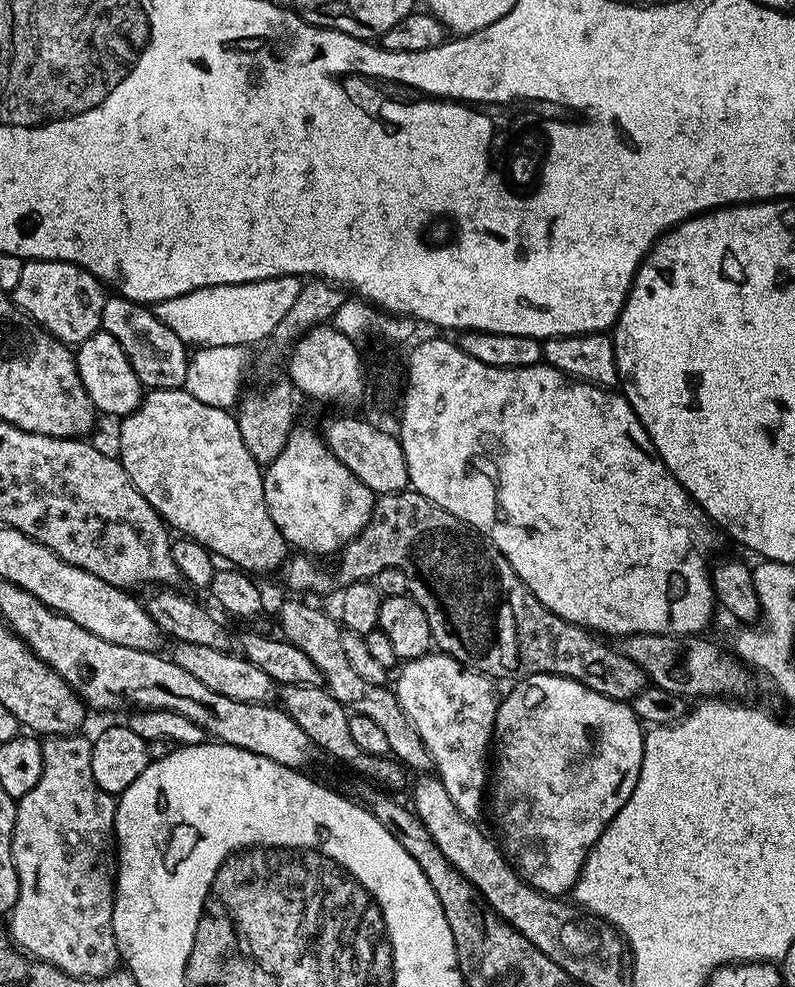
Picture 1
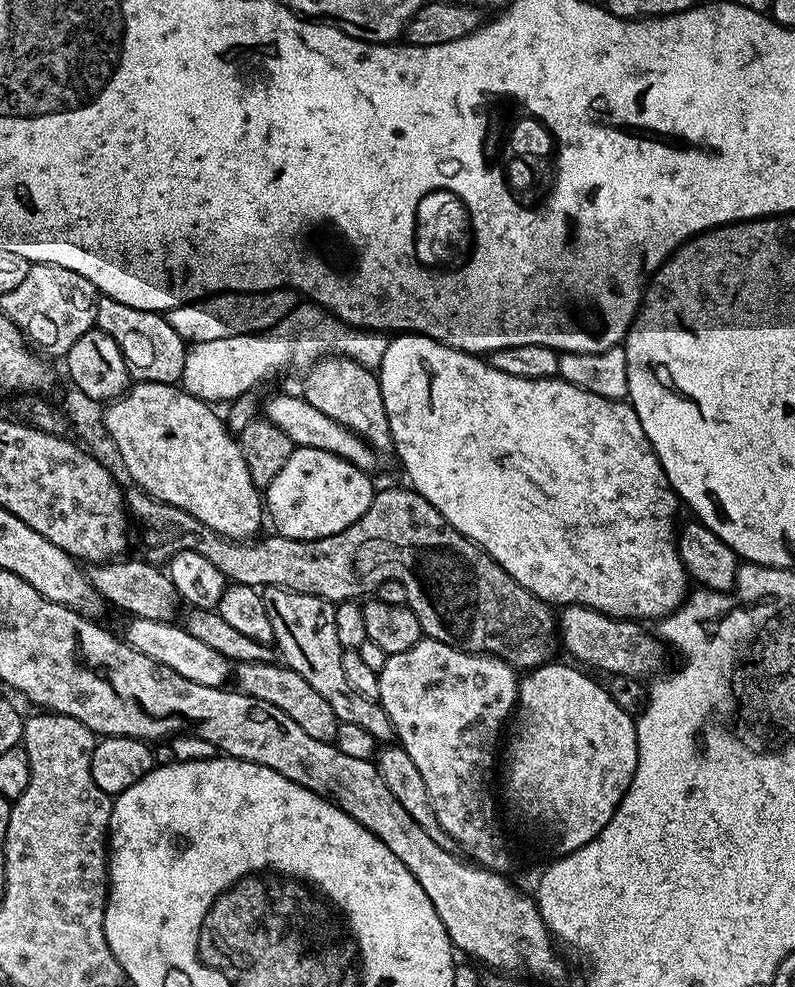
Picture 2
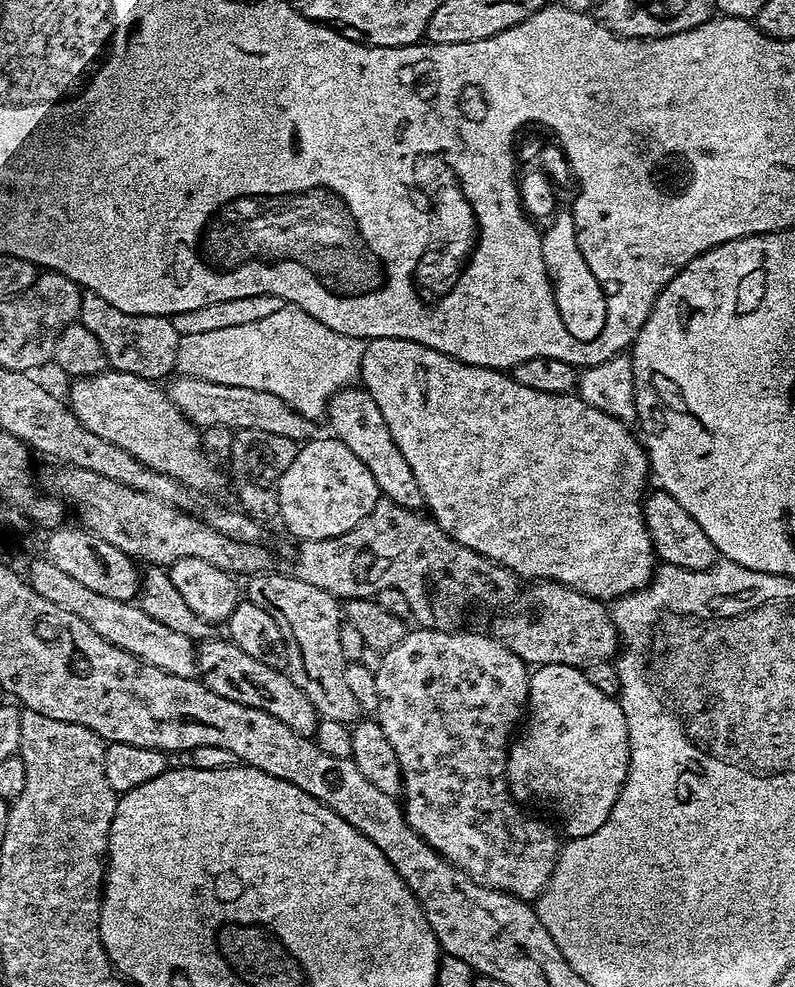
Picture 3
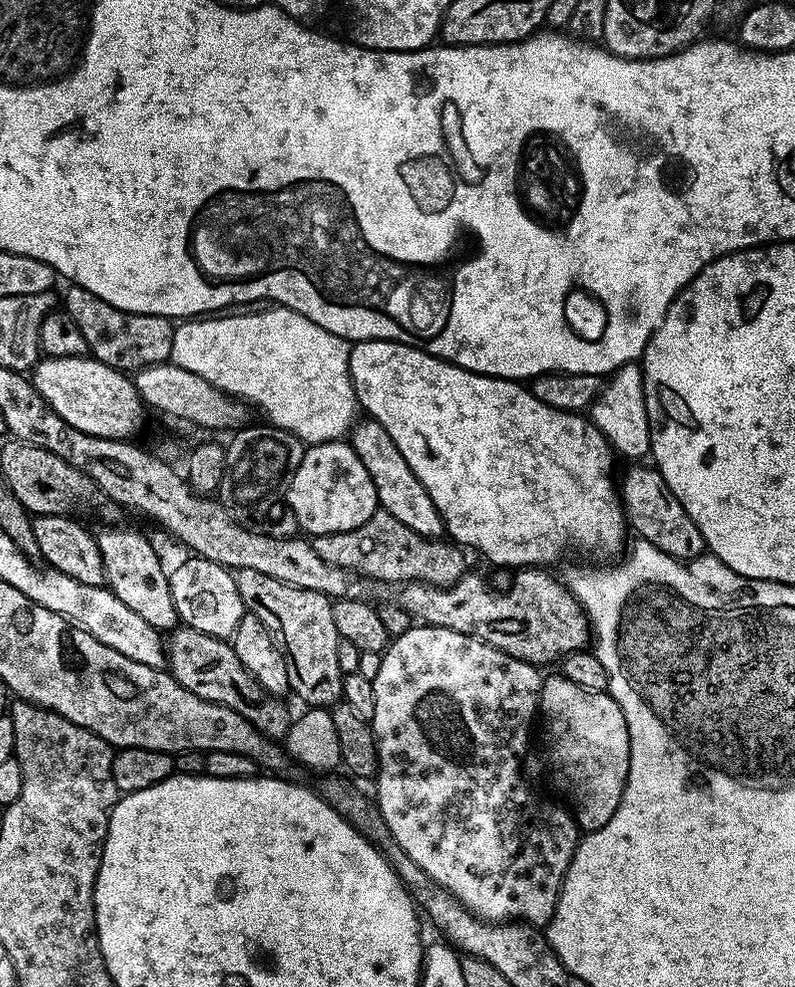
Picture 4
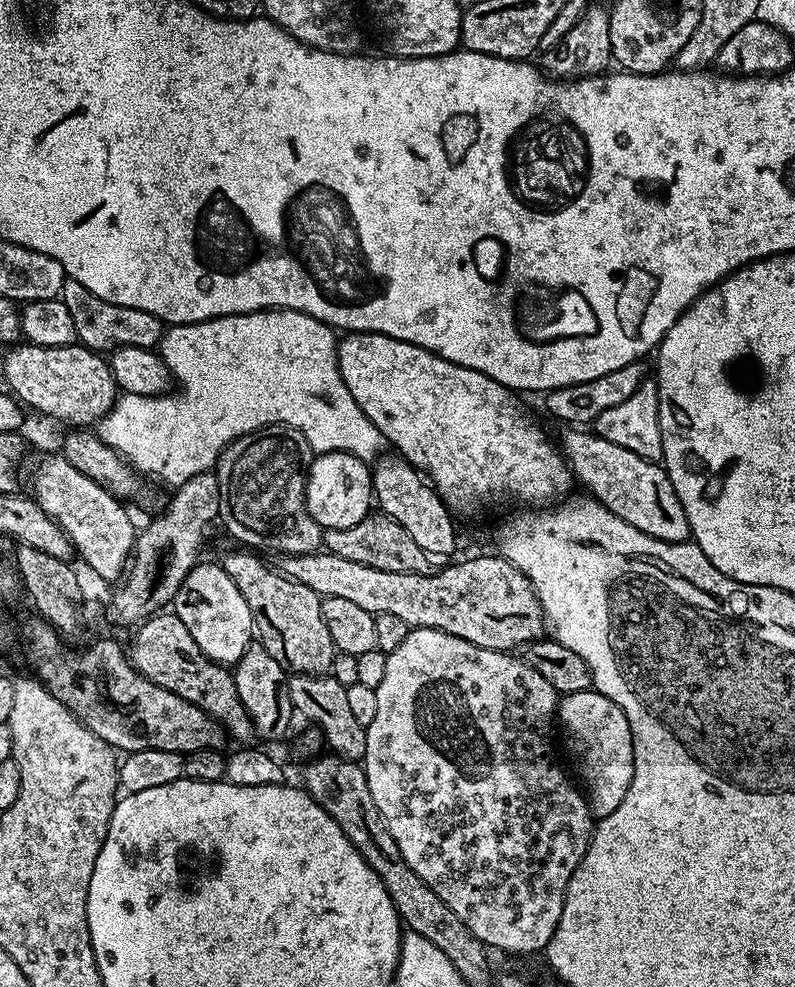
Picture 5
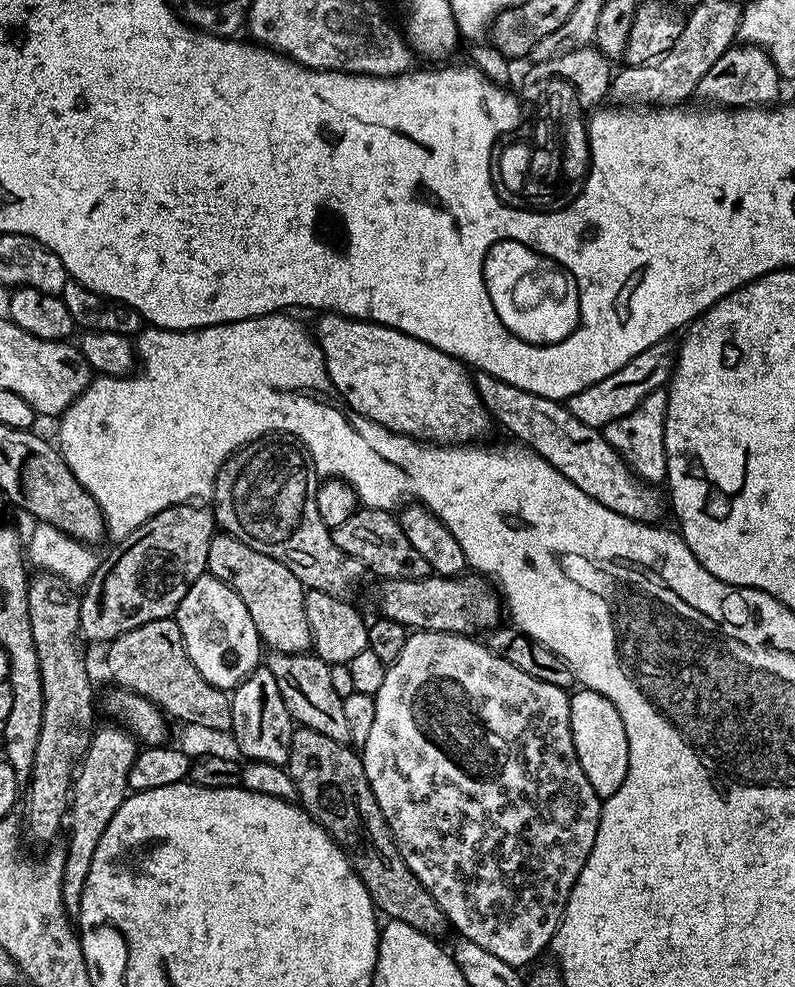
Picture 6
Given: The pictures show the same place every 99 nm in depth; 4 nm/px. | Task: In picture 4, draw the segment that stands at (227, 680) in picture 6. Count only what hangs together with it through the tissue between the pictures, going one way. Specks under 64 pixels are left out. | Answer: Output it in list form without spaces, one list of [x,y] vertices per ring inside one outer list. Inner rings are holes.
[[[188,558],[176,569],[171,569],[168,581],[172,591],[172,605],[176,608],[177,617],[187,627],[198,630],[202,634],[210,634],[221,638],[236,635],[236,627],[246,614],[242,598],[238,594],[236,577],[227,568],[209,560]]]

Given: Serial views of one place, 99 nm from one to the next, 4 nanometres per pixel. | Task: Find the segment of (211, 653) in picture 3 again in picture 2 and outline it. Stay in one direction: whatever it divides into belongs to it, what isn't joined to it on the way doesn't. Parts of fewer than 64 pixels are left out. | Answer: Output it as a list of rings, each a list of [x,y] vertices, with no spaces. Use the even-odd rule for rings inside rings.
[[[280,662],[236,664],[234,684],[239,691],[246,695],[262,698],[262,702],[270,702],[270,706],[278,706],[278,710],[290,714],[290,718],[294,718],[294,722],[298,722],[298,726],[302,726],[302,730],[306,730],[306,734],[310,734],[310,738],[335,741],[338,721],[334,710],[330,710],[326,698],[322,698],[322,694],[318,694],[318,690],[314,690],[314,686],[310,686],[310,682],[306,682],[302,678],[302,674],[298,674],[294,669]]]

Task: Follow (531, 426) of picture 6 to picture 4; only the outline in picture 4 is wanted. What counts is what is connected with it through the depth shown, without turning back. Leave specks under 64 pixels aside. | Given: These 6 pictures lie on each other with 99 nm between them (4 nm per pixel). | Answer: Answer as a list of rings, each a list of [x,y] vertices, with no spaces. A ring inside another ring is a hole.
[[[632,466],[632,469],[625,474],[624,481],[621,479],[618,484],[627,527],[631,531],[633,528],[639,539],[650,542],[650,546],[658,546],[658,550],[670,554],[675,560],[687,562],[705,555],[706,545],[702,538],[702,530],[694,526],[690,514],[686,514],[682,502],[674,498],[662,474],[652,466],[640,467],[644,466]]]

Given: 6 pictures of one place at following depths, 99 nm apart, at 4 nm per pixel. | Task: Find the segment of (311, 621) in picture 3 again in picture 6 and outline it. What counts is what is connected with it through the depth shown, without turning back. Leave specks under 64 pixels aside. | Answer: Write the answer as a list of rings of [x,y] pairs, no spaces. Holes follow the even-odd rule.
[[[227,534],[213,535],[208,555],[207,575],[225,580],[246,602],[246,610],[250,610],[250,618],[254,618],[254,626],[258,630],[261,641],[277,652],[308,652],[312,646],[310,622],[306,622],[305,586],[282,562],[270,558],[270,554],[258,554],[258,550],[250,550],[246,542],[238,542]]]

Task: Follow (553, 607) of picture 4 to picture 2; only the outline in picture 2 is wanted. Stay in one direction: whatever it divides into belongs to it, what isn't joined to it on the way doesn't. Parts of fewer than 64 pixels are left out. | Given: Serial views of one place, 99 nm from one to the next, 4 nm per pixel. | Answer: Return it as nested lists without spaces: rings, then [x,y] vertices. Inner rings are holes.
[[[569,604],[558,616],[558,640],[573,656],[577,665],[597,668],[600,672],[608,672],[612,676],[651,677],[659,673],[664,664],[666,648],[655,635],[647,632],[643,623],[635,620],[618,620],[607,616],[593,608]],[[576,660],[577,661],[576,661]],[[584,664],[589,664],[584,665]],[[592,667],[592,668],[591,668]],[[657,671],[657,672],[656,672]],[[651,672],[656,672],[652,673]]]

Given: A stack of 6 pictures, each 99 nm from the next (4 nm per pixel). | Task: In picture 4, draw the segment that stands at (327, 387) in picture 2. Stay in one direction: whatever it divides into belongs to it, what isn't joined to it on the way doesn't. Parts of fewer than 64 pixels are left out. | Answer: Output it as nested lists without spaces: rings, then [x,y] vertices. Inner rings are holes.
[[[371,418],[361,419],[350,433],[350,443],[358,458],[362,458],[362,466],[366,466],[366,474],[370,474],[374,482],[376,498],[383,511],[394,514],[398,522],[410,526],[410,530],[414,530],[416,534],[433,538],[445,535],[444,519],[438,514],[434,502],[430,502],[430,494],[426,486],[422,486],[414,470],[406,466],[406,458],[402,458],[398,446],[394,446],[394,438],[386,434],[386,426]]]

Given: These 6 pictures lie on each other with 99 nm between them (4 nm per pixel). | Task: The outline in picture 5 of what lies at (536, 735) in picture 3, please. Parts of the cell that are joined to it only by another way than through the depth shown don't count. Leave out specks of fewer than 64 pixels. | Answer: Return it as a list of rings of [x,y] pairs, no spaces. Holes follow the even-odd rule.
[[[589,690],[587,692],[570,692],[561,695],[558,700],[558,724],[564,727],[568,735],[568,752],[576,763],[576,772],[580,775],[579,783],[588,801],[588,808],[593,817],[609,816],[618,810],[622,798],[628,796],[630,782],[634,780],[634,746],[632,745],[632,731],[626,714],[610,698],[601,692]]]

